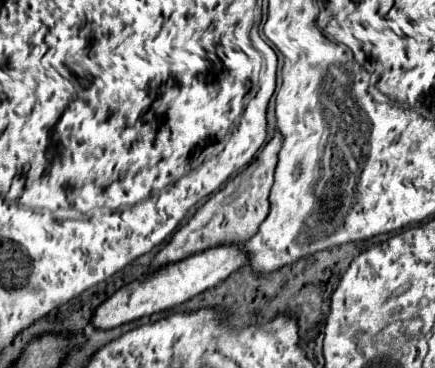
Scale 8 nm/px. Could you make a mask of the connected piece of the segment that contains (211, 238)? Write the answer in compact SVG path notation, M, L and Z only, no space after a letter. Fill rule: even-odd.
M275 134L263 146L263 150L257 154L257 158L251 162L251 166L247 166L241 174L237 174L233 180L229 180L217 194L213 194L195 212L195 216L181 230L177 230L173 234L171 242L155 256L149 270L165 266L173 260L183 260L191 254L197 254L197 252L207 250L217 244L245 244L257 232L259 224L269 214L269 190L273 184L273 172L277 166L279 148L281 148L281 134Z

